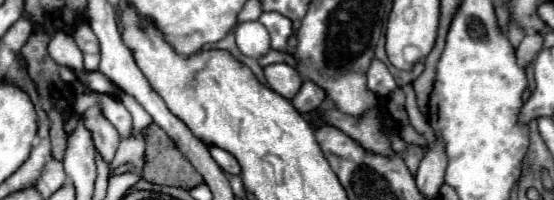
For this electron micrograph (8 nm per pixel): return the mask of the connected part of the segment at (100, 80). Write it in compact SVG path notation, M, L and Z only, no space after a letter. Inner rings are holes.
M82 72L80 80L92 90L92 92L106 92L118 96L118 90L112 86L112 82L102 72Z

